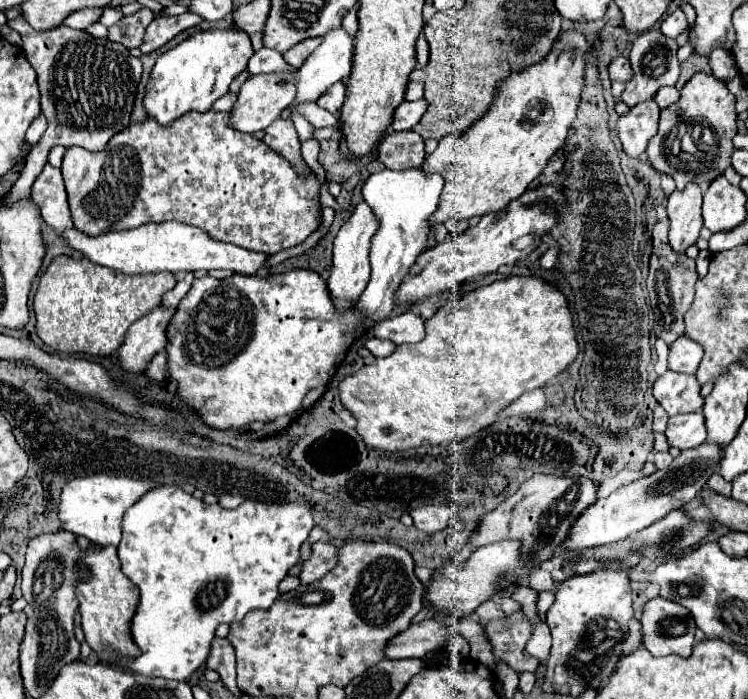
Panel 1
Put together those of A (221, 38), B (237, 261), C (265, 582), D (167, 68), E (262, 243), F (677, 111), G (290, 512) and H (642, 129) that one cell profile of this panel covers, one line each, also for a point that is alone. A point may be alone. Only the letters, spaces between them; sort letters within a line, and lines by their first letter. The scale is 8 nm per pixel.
A D
B
C G
E
F
H

